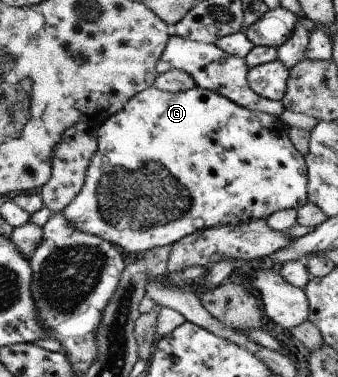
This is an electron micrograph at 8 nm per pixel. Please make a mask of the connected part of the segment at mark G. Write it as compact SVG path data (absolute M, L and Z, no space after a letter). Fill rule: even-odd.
M151 85L136 93L117 113L96 122L96 150L91 156L84 175L84 184L76 196L61 211L66 220L76 229L96 235L107 243L122 247L123 251L135 255L145 253L155 246L169 246L178 239L197 230L213 226L237 225L251 220L264 220L277 210L297 209L307 202L306 165L302 156L288 138L288 127L279 119L263 112L251 111L211 90L194 88L182 92L164 92Z

